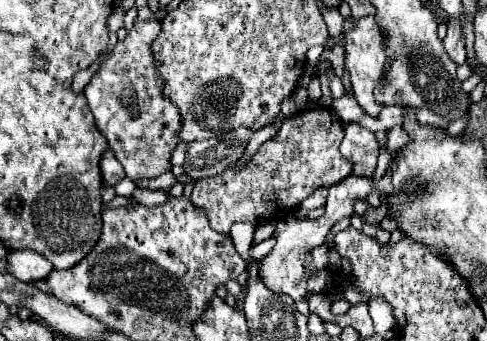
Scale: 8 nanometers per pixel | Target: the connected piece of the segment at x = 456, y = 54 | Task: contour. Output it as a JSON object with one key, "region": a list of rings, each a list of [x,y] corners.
{"region":[[[450,18],[450,24],[448,24],[448,34],[446,38],[442,40],[444,42],[444,48],[448,52],[448,56],[460,66],[466,62],[466,50],[464,50],[464,36],[462,36],[462,24],[454,18]]]}

